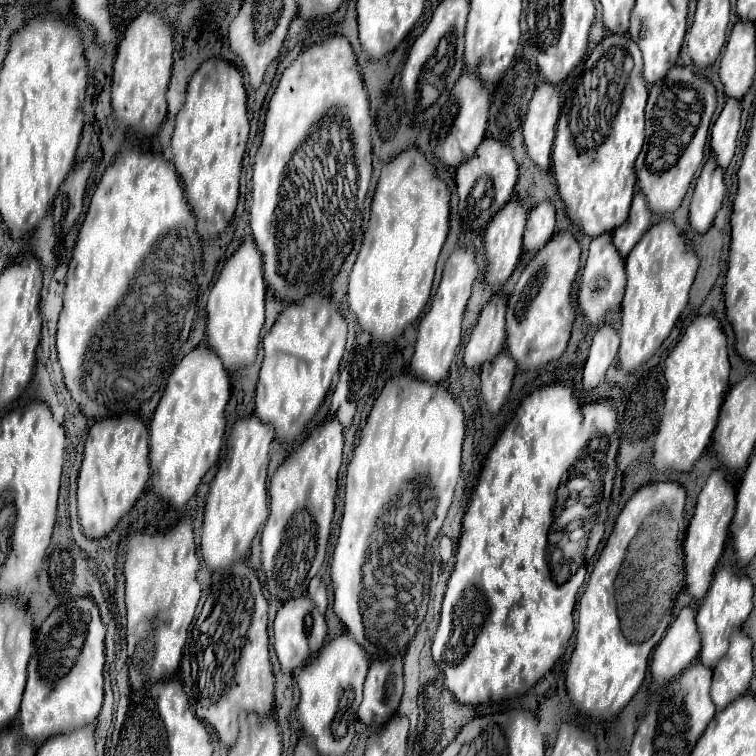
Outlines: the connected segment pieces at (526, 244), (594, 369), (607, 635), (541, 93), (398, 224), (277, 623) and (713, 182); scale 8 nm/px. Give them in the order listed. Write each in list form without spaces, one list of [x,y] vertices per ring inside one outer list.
[[[541,201],[529,211],[527,229],[523,235],[523,249],[529,255],[537,253],[537,249],[541,249],[541,245],[545,245],[545,241],[549,241],[553,233],[555,233],[555,209],[549,201]]]
[[[605,323],[603,327],[599,327],[595,331],[593,341],[591,341],[589,357],[587,357],[585,369],[583,369],[583,387],[585,389],[593,389],[599,385],[599,381],[603,381],[605,371],[611,365],[611,361],[615,359],[617,351],[619,351],[619,335],[611,323]]]
[[[657,481],[657,483],[649,483],[641,489],[637,489],[631,495],[631,499],[625,503],[623,511],[619,513],[615,529],[609,535],[609,539],[599,555],[599,561],[595,563],[595,569],[587,581],[583,597],[579,599],[575,649],[573,649],[573,655],[569,659],[567,673],[565,673],[567,695],[571,697],[573,705],[579,711],[589,711],[589,713],[595,711],[603,719],[615,717],[641,687],[641,683],[645,679],[649,655],[651,655],[653,647],[661,641],[661,635],[667,629],[667,619],[663,619],[663,623],[659,625],[659,629],[653,633],[653,637],[649,641],[629,643],[619,629],[617,607],[615,607],[615,597],[613,597],[613,593],[615,593],[613,583],[615,583],[615,577],[623,563],[627,545],[635,537],[643,519],[657,507],[667,507],[669,513],[683,513],[683,505],[685,505],[685,489],[679,483]]]
[[[543,81],[535,87],[523,123],[525,149],[541,169],[547,169],[551,163],[549,155],[555,139],[557,119],[559,119],[559,89]]]
[[[407,147],[393,161],[381,169],[381,177],[371,201],[371,217],[363,237],[361,251],[349,275],[349,309],[357,317],[357,323],[363,331],[379,343],[389,343],[397,339],[407,325],[415,323],[429,301],[435,263],[439,251],[445,243],[449,231],[449,189],[435,173],[435,167],[427,163],[423,153],[417,147]]]
[[[295,597],[277,611],[277,617],[273,621],[273,647],[281,663],[281,671],[291,673],[297,669],[301,659],[307,659],[311,655],[309,643],[307,643],[307,631],[305,631],[305,615],[311,613],[313,601],[309,597]]]
[[[709,157],[695,183],[689,211],[689,223],[697,233],[705,233],[711,227],[715,213],[721,209],[723,197],[725,197],[723,169],[717,165],[715,157]]]

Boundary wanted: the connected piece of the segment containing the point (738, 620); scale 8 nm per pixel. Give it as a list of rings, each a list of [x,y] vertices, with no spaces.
[[[721,567],[719,571],[715,571],[713,581],[709,585],[709,591],[705,593],[703,603],[697,611],[697,629],[701,633],[699,661],[705,667],[713,667],[727,653],[729,633],[733,631],[733,627],[741,627],[743,621],[751,613],[751,607],[753,607],[751,597],[753,597],[753,583],[749,577],[737,575],[733,571],[733,567]]]

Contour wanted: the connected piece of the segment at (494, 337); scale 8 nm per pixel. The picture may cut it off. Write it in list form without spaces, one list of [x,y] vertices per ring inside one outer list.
[[[499,293],[493,295],[489,303],[481,309],[479,321],[471,333],[469,343],[465,345],[463,361],[469,369],[479,369],[485,361],[491,361],[497,353],[503,351],[505,311],[507,311],[507,297]]]

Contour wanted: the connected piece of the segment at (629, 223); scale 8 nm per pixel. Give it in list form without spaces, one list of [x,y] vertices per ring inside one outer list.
[[[637,191],[633,195],[633,203],[631,203],[627,221],[613,231],[613,243],[615,243],[615,247],[623,259],[637,245],[637,241],[649,229],[649,225],[651,225],[649,205],[645,201],[645,195],[641,191]]]

